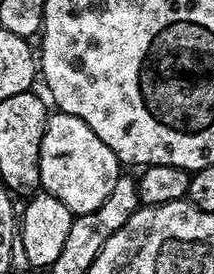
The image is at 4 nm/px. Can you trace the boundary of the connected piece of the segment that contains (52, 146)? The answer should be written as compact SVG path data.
M55 111L46 121L44 138L40 142L41 191L60 198L75 214L88 214L112 194L120 175L120 161L80 118Z

